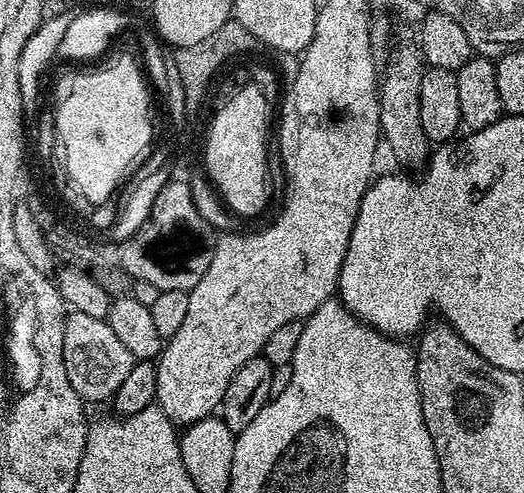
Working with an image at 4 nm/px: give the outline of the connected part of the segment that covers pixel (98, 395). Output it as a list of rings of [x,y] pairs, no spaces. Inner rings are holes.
[[[74,310],[66,313],[67,321],[63,331],[63,361],[65,374],[69,374],[69,382],[73,382],[73,390],[85,402],[91,400],[110,401],[114,397],[121,382],[128,377],[136,360],[125,350],[125,346],[113,334],[106,319],[93,318]]]

